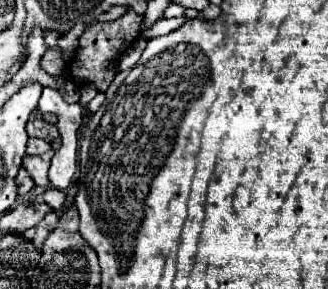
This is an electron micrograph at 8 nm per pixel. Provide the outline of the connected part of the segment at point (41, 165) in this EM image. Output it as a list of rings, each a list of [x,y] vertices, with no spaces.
[[[48,150],[42,156],[24,156],[22,158],[22,166],[28,170],[28,174],[34,178],[36,186],[48,188],[48,168],[50,168],[50,160],[54,156],[54,150]]]

